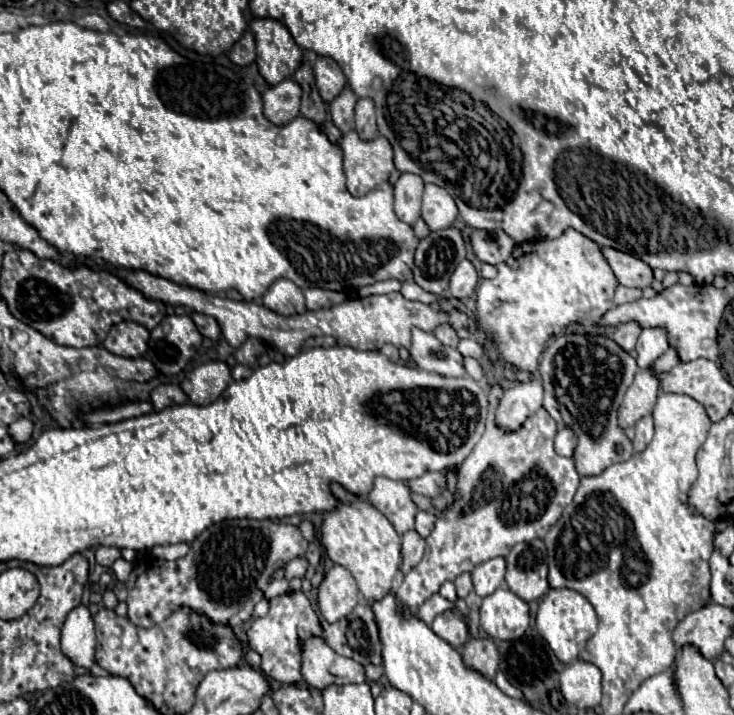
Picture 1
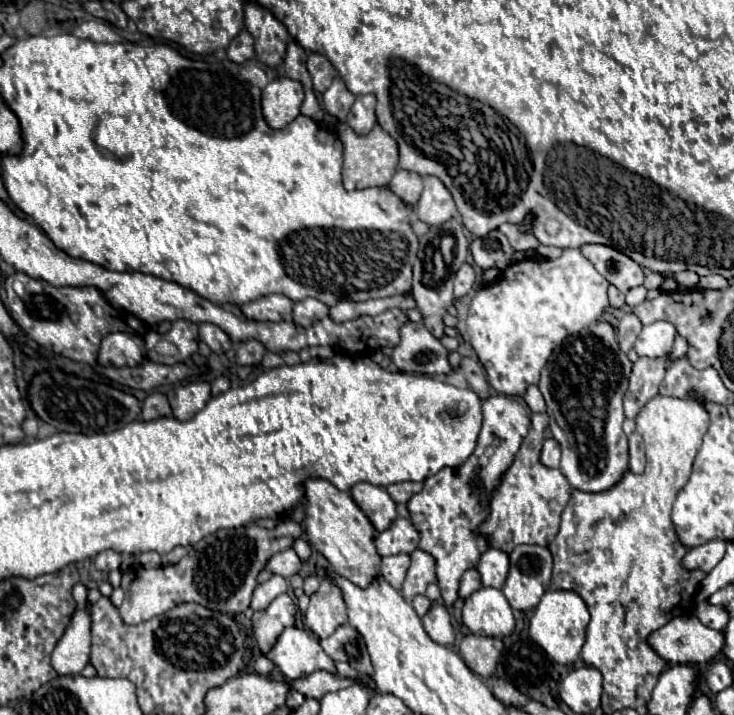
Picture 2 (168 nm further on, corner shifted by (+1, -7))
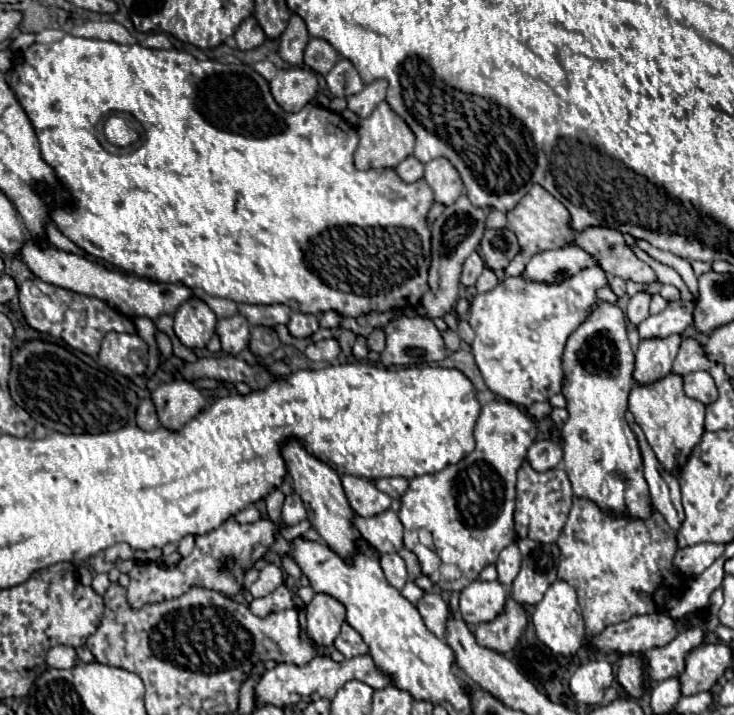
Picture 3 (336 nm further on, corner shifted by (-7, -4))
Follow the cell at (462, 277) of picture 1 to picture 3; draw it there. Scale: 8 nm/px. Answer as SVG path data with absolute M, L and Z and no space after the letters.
M473 252L473 254L467 258L465 266L463 266L461 284L463 284L463 286L475 286L475 282L477 282L477 278L481 276L483 268L485 268L485 264L483 264L481 256L479 256L477 252Z

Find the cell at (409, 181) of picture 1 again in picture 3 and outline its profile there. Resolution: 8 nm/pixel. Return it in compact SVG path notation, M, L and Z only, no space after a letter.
M409 156L409 158L405 158L397 168L395 168L395 172L399 174L399 178L403 180L403 182L417 182L417 180L421 180L423 178L423 174L425 174L425 166L415 158L415 156Z

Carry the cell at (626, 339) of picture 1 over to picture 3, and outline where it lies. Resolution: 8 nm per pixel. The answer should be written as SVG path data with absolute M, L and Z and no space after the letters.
M639 292L629 300L627 306L627 318L633 326L639 326L641 320L645 320L649 316L649 294L647 292Z

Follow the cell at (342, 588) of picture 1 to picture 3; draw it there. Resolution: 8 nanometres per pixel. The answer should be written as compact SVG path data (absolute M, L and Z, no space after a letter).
M317 592L305 612L309 638L317 646L331 646L345 622L345 606L337 598Z

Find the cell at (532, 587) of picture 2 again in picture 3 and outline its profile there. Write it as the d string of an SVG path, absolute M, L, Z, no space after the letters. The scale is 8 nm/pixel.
M529 538L517 540L523 562L521 572L511 584L511 598L521 606L541 602L545 590L557 580L559 548L557 544L541 544Z

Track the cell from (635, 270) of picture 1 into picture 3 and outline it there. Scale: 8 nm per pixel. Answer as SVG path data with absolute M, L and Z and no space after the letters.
M587 228L573 236L571 246L585 248L589 256L609 274L623 280L633 280L641 284L657 282L655 272L649 264L639 260L631 246L625 242L623 234L613 228Z

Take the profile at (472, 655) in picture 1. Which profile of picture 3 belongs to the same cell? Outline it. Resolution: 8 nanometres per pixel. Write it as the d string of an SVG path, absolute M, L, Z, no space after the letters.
M509 598L505 612L501 616L497 616L493 622L479 624L475 628L475 638L477 644L505 654L513 650L525 626L527 626L527 616L523 606L519 606L515 600Z

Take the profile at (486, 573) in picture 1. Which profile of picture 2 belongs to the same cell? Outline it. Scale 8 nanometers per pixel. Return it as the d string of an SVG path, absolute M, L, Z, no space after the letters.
M491 547L481 555L477 571L481 573L481 581L485 587L501 589L509 573L509 555L501 549Z

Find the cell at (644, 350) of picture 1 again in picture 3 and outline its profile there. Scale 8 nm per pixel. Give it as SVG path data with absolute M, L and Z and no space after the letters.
M685 300L669 302L669 306L663 312L649 316L639 324L639 336L643 340L653 340L673 334L683 334L683 330L691 322L693 322L693 302Z

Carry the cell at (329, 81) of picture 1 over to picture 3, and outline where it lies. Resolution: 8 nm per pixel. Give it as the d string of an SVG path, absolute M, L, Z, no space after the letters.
M319 38L309 40L309 44L305 48L305 64L311 70L315 70L321 76L327 76L329 68L333 68L333 64L337 64L337 60L339 60L339 54L329 42L319 40Z

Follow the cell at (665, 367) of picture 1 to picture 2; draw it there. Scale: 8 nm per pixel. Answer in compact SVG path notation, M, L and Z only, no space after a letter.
M677 335L677 339L675 339L675 345L673 345L673 351L669 353L669 357L671 357L671 359L685 357L685 355L687 355L687 347L689 347L687 339L685 339L685 337L681 337L681 335Z

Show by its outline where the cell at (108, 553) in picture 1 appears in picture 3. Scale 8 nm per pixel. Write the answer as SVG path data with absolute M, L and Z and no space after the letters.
M115 544L105 550L105 560L107 562L117 562L117 560L129 560L133 556L133 550L129 544Z

